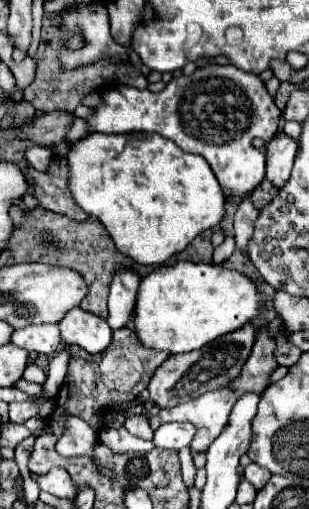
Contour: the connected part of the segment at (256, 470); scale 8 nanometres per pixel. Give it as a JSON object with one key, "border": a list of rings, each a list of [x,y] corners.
{"border":[[[250,463],[250,465],[244,469],[244,479],[250,481],[250,483],[254,485],[254,489],[258,491],[260,487],[264,487],[264,483],[268,483],[270,471],[264,469],[264,467],[258,467],[256,463]]]}

